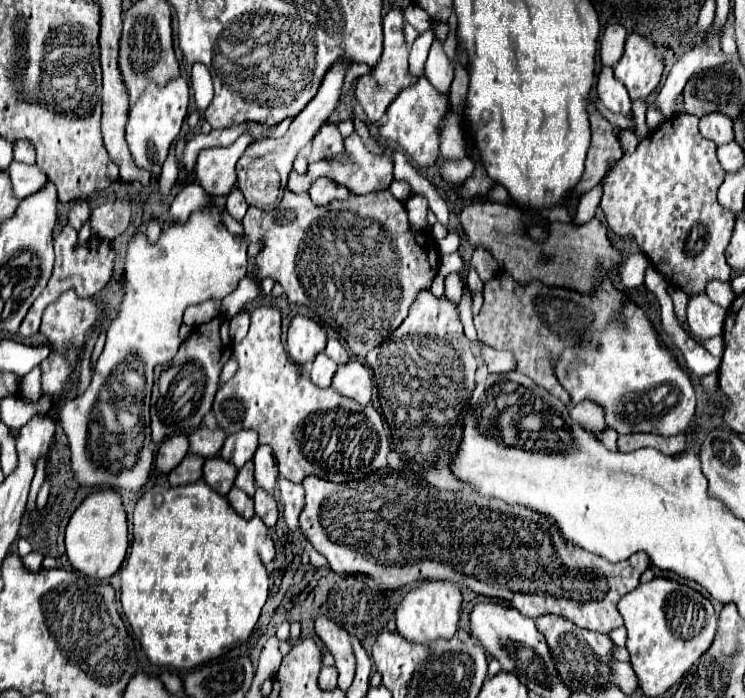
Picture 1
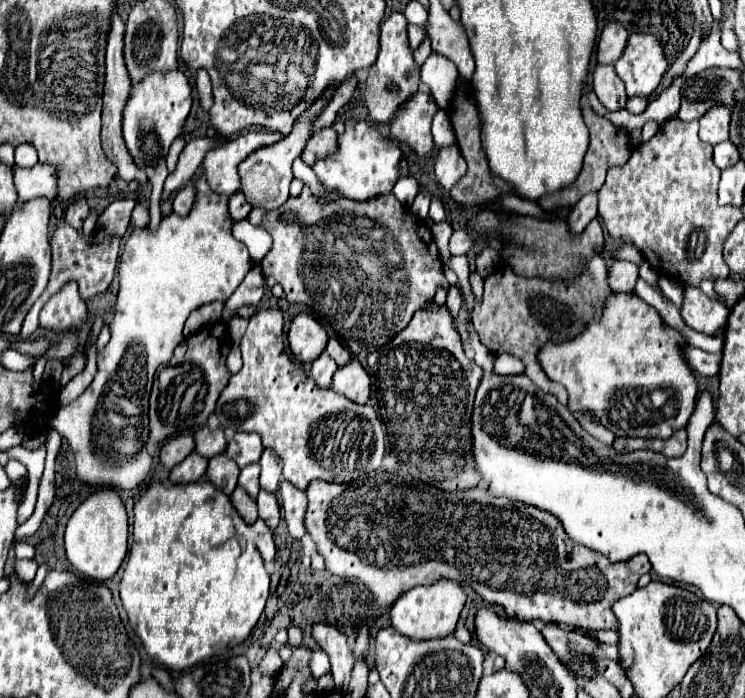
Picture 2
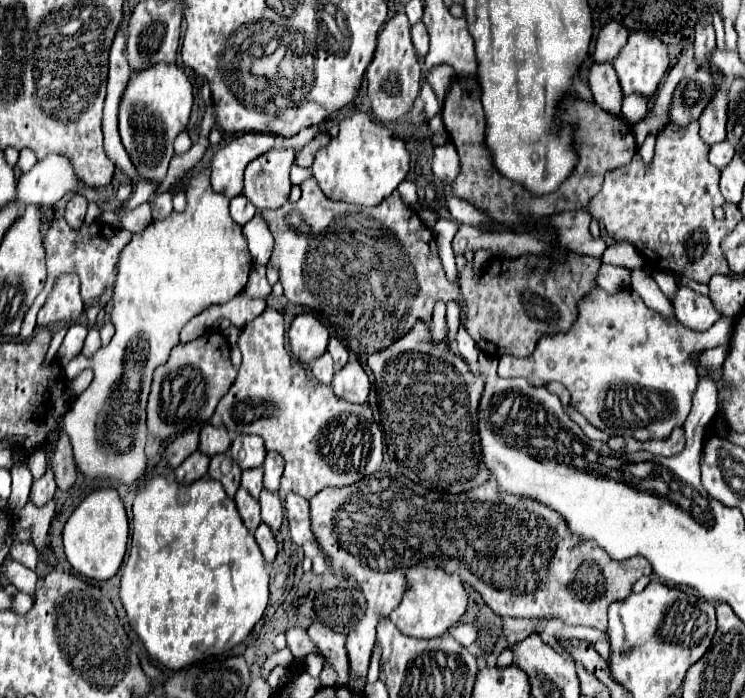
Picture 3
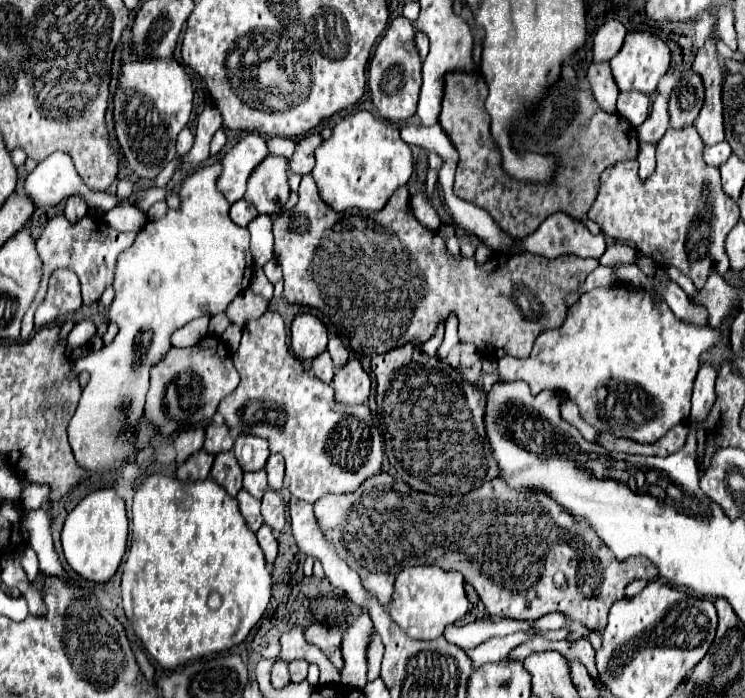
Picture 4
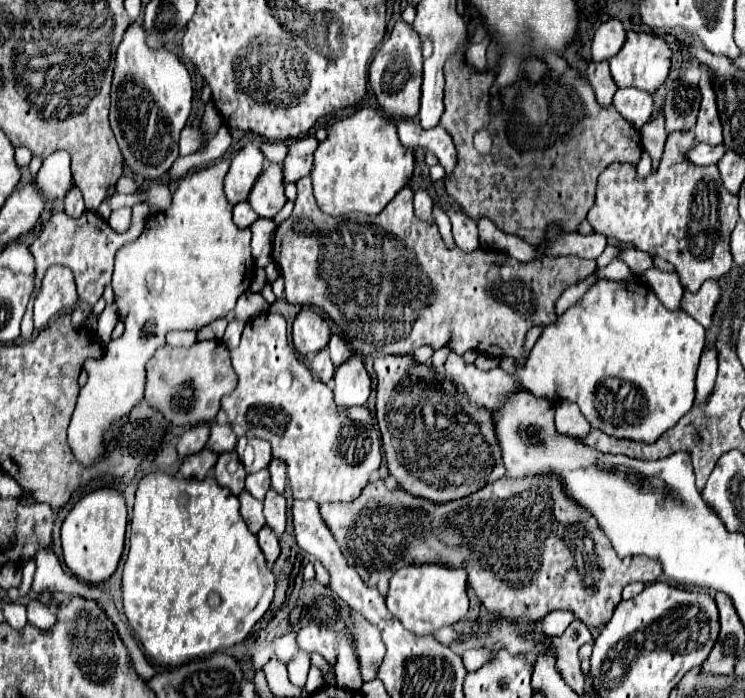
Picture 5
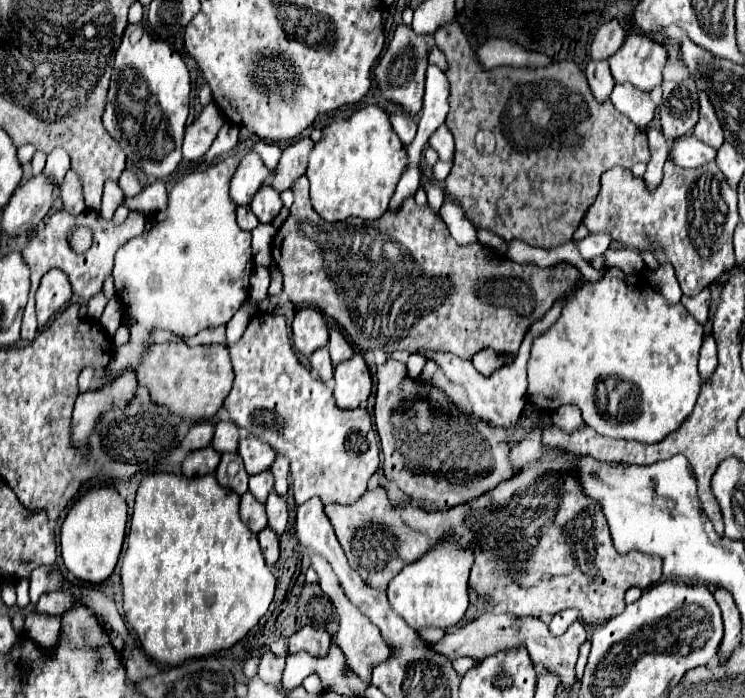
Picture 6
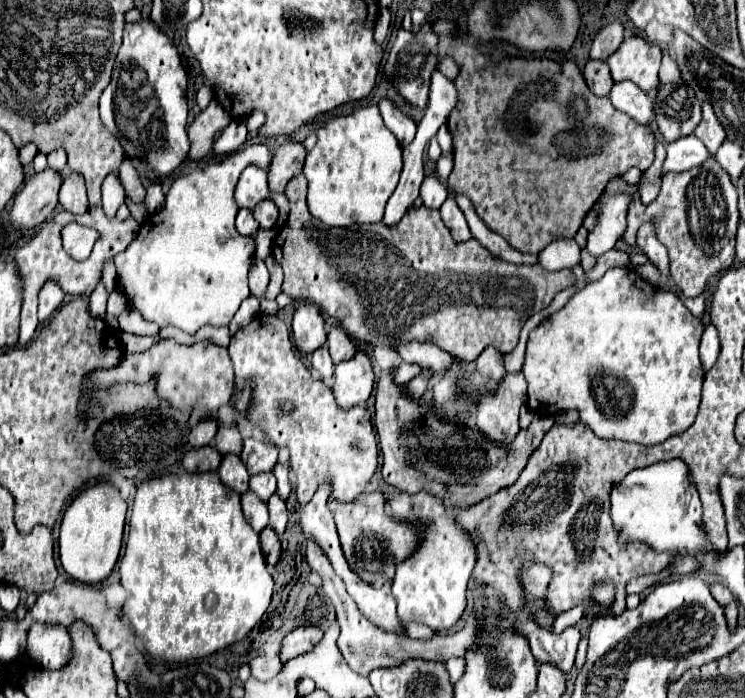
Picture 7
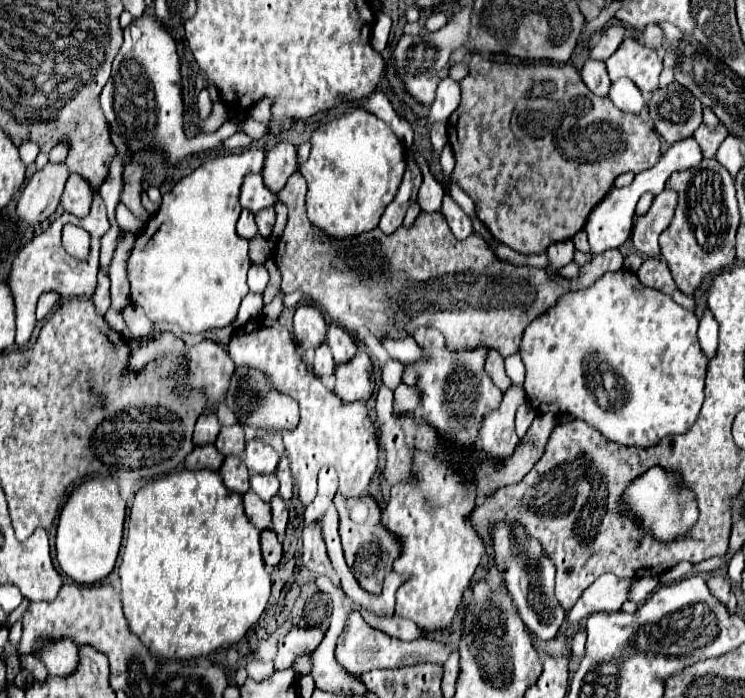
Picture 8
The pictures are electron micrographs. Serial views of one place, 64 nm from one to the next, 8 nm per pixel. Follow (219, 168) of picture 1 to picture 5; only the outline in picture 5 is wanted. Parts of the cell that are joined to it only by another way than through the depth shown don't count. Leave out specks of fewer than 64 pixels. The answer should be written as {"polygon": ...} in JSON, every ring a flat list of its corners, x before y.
{"polygon":[[250,140,244,148,234,152,234,156,230,158,228,174,224,178,224,194,230,204,248,198,252,182,256,180,256,174,260,174,264,166,266,166,266,156,256,140]]}

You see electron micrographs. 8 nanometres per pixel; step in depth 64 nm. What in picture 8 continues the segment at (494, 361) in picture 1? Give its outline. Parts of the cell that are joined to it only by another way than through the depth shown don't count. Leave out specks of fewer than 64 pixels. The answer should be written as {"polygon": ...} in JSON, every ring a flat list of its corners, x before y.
{"polygon":[[628,270,608,272,596,284,592,284,590,288,564,294,548,312,544,312,540,318,536,318,524,330,520,350,522,350,522,362,526,366,524,390,526,390,528,402,536,412,542,412,542,406,546,406,554,414,558,414,558,412,572,414,578,420,588,422,604,438,608,438,612,442,618,442,618,444,626,444,626,446,652,446,652,444,660,442,662,438,666,438,670,434,684,434,698,419,700,406,702,406,702,400,704,400,702,390,704,390,704,378,706,378,708,360,704,358,704,354,700,350,696,332,698,332,698,318,696,318,696,314,692,310,682,308,678,302,674,302,668,294,664,294,660,290,644,286,634,272,628,272]]}

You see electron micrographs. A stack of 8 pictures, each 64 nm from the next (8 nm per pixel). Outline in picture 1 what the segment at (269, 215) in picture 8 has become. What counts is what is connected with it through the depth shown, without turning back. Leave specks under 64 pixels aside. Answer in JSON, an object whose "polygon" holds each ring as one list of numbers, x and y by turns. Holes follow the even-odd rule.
{"polygon":[[338,58,330,70,326,72,318,94,312,98,312,102,294,118,294,122,290,124,290,130,274,140,274,138,264,138,264,140,256,140,252,144,252,148,246,150,246,154,240,158,238,166,236,166,236,174,238,174,238,182,236,186,242,190,242,194,246,196,246,202,260,208,260,210,272,210,278,206,280,198,282,198,282,190,286,186,288,174,292,170,292,162,296,158,296,154,304,148,304,144,308,144,316,132,320,130,320,126,328,120,328,116,334,112,336,104,340,102,342,96,342,86,344,86,344,78,350,70,350,62,346,58],[258,186,258,188,256,188],[256,196,256,198,254,198]]}

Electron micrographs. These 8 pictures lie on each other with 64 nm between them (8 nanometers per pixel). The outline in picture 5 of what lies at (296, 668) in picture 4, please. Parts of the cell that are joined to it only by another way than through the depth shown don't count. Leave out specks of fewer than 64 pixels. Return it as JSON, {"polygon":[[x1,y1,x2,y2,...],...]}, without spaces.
{"polygon":[[298,652,298,654,288,662,288,676,290,676,290,682,306,682,308,668,310,668,310,656]]}

